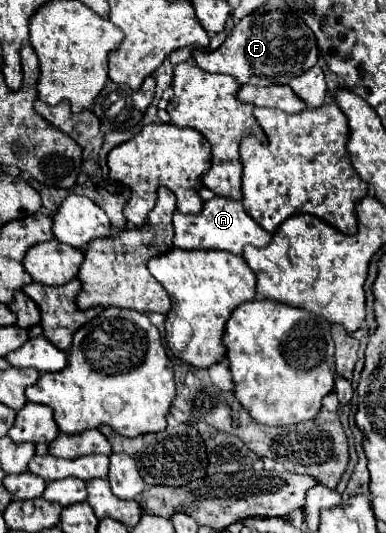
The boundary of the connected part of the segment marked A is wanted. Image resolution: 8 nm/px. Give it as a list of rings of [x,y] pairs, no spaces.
[[[214,196],[212,200],[204,202],[204,208],[200,214],[174,214],[174,248],[182,250],[192,250],[192,248],[202,248],[202,250],[224,250],[230,254],[242,254],[244,246],[268,246],[272,240],[272,234],[266,232],[260,224],[256,224],[242,208],[242,202],[230,200],[230,198],[220,198]]]

